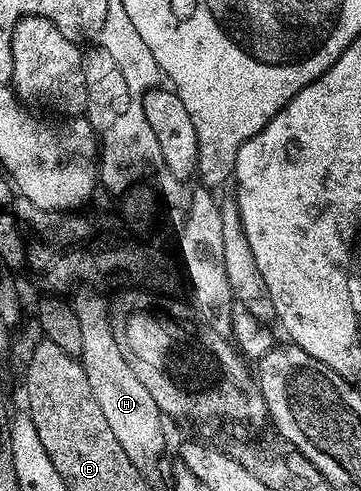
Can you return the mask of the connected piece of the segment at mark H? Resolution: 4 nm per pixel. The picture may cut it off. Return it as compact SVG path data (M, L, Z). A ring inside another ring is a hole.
M80 292L71 297L70 303L78 318L80 331L80 365L86 370L86 379L90 382L90 390L94 398L98 398L98 406L102 406L102 415L110 422L110 430L114 430L114 438L126 450L126 458L134 462L141 470L147 469L148 460L156 460L164 452L168 440L164 437L166 417L160 411L158 402L150 398L150 390L138 382L138 374L126 366L126 358L122 358L122 350L118 350L118 342L112 329L112 313L107 299L103 300L96 292Z

